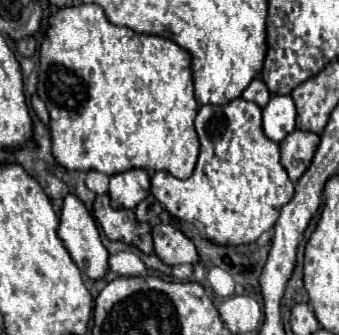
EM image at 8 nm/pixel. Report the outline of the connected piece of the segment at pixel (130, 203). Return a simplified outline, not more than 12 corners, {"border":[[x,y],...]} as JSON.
{"border":[[145,169],[117,173],[111,207],[135,209],[151,189]]}

